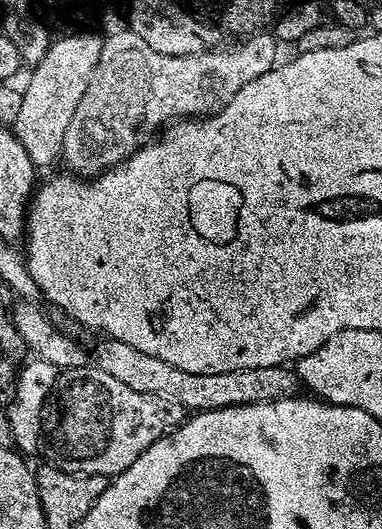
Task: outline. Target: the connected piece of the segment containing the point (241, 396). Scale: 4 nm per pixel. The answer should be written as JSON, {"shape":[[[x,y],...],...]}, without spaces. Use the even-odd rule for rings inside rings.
{"shape":[[[104,339],[97,347],[95,364],[102,371],[114,375],[114,379],[126,383],[126,387],[142,391],[142,395],[166,395],[166,399],[182,403],[182,407],[192,413],[277,401],[283,397],[293,396],[297,392],[296,387],[298,388],[295,372],[282,365],[221,373],[191,373],[182,371],[182,367],[174,367],[174,363],[166,363],[166,359],[146,355],[146,351],[137,351],[127,343],[111,339]]]}

